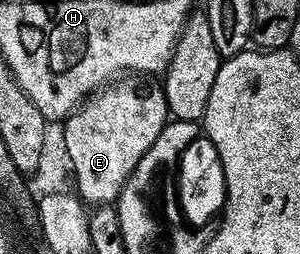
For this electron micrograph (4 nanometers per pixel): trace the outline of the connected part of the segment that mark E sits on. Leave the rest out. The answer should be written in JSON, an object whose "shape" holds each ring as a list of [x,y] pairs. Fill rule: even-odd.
{"shape":[[[119,78],[102,85],[97,92],[91,92],[80,107],[71,112],[62,124],[65,145],[71,158],[73,183],[76,192],[87,205],[113,205],[128,182],[132,170],[148,154],[148,146],[156,142],[160,130],[168,123],[166,95],[162,92],[161,83],[141,84],[138,78]]]}

